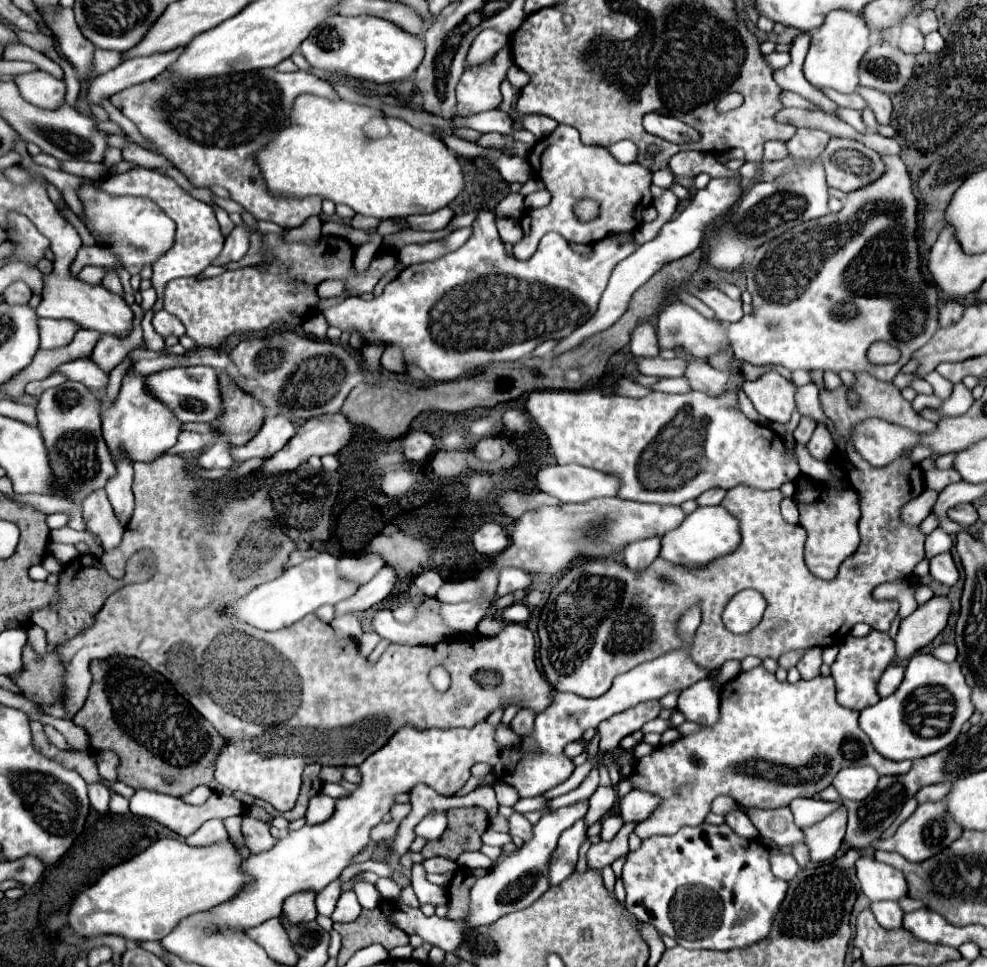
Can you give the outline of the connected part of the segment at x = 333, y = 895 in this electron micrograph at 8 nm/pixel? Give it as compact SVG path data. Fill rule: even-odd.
M335 880L335 882L331 882L327 888L323 888L323 890L317 894L317 898L315 898L317 914L321 914L321 916L331 916L339 894L341 894L341 882L339 882L339 880Z

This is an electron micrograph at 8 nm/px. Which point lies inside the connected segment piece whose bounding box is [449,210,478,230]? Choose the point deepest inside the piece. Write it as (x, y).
(464, 219)

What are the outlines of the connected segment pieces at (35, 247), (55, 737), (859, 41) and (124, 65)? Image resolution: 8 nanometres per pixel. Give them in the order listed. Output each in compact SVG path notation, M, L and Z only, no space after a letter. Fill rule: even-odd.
M9 214L9 226L15 226L13 242L17 244L13 256L25 264L37 264L43 252L49 248L49 240L37 232L37 228L21 214Z
M45 726L45 734L47 734L47 740L51 742L51 744L55 744L57 748L65 748L65 750L69 750L69 746L67 746L67 742L65 742L65 738L55 730L55 728L51 728L51 726Z
M837 10L831 12L825 18L825 24L817 30L811 32L811 46L803 64L803 74L811 86L817 90L823 88L833 88L833 90L857 90L859 86L859 76L857 68L863 58L863 54L869 50L869 28L861 20L859 14L847 12L847 10Z
M183 48L121 62L113 70L109 70L105 74L99 74L93 80L89 80L87 100L91 104L101 104L105 98L111 98L113 94L117 94L117 92L121 92L125 88L131 88L135 84L153 80L155 76L165 72L165 68L169 64L173 64L173 60L181 54L181 50Z

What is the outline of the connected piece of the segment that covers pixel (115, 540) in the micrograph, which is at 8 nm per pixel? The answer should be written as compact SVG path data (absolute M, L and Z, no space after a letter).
M105 489L94 491L89 496L89 500L85 500L81 504L81 508L83 508L83 518L85 518L87 530L95 538L99 538L99 542L103 544L105 550L115 548L121 542L123 528L121 528L119 520L115 520L115 516L113 516L113 509Z

